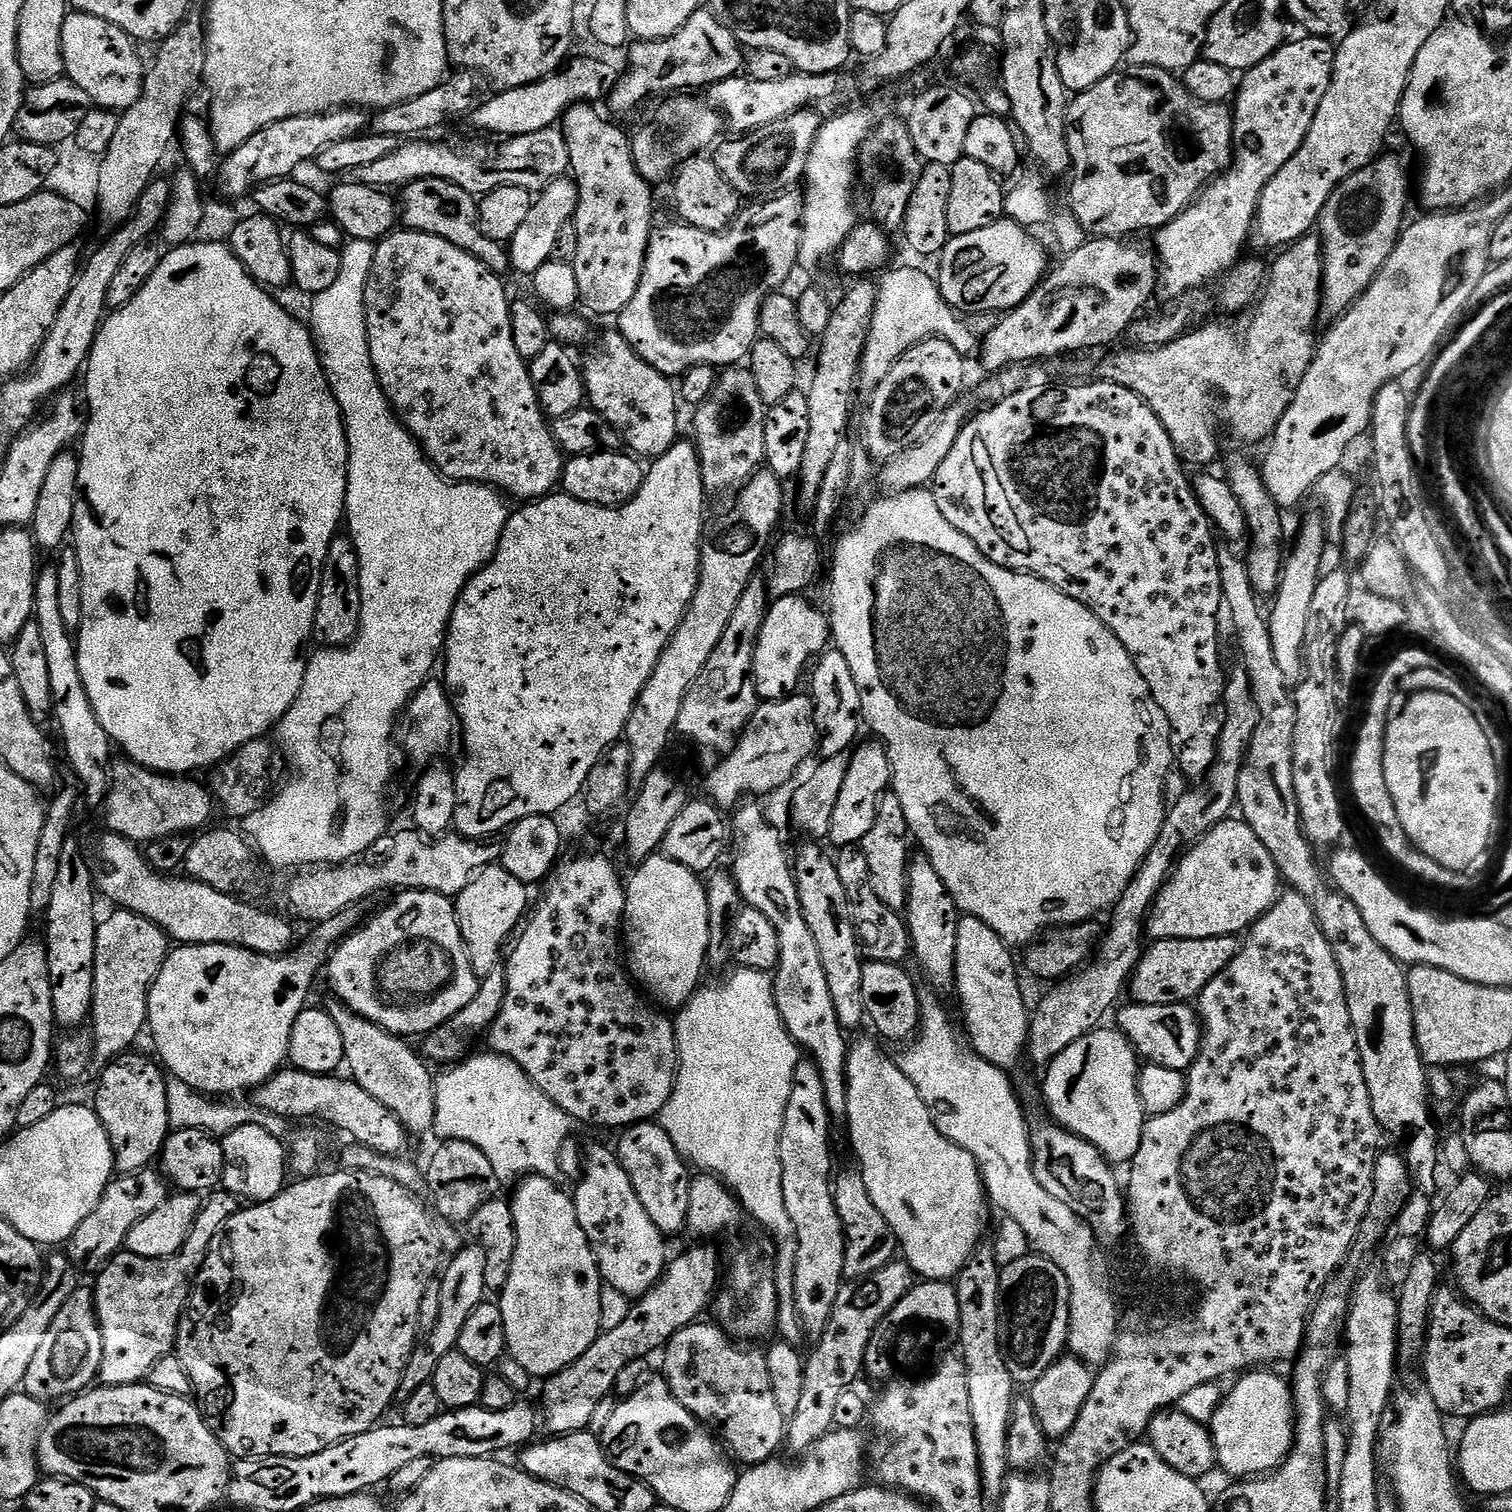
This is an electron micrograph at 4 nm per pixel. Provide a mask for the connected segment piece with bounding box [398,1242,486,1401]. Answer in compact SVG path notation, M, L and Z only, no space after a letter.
M472 1242L469 1248L464 1248L452 1261L445 1263L442 1275L438 1280L438 1322L434 1322L434 1330L430 1330L412 1349L412 1357L408 1360L406 1370L402 1374L400 1391L398 1393L401 1401L410 1398L418 1386L429 1383L438 1370L438 1362L446 1358L446 1354L457 1351L456 1343L462 1338L462 1326L470 1319L470 1314L485 1303L486 1300L486 1254L480 1245Z

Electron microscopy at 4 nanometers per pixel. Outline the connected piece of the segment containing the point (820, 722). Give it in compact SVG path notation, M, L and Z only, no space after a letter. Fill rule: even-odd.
M837 648L827 649L813 665L810 695L815 706L815 726L818 735L818 752L823 759L843 755L857 741L861 728L861 695L850 671L846 656Z

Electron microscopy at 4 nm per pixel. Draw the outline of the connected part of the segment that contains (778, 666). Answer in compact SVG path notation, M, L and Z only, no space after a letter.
M803 595L787 596L772 600L760 637L756 643L756 653L752 663L753 673L760 672L800 672L809 667L808 659L819 657L830 644L830 620L811 604Z

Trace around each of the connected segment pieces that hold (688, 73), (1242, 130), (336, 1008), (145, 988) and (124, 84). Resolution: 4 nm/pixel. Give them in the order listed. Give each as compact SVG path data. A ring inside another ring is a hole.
M697 10L673 36L664 40L641 40L633 43L627 52L628 73L612 92L612 108L616 112L628 112L659 92L676 94L681 90L707 89L737 75L746 60L742 45L711 10Z
M1305 35L1303 39L1289 39L1277 52L1270 54L1270 58L1243 73L1234 96L1236 104L1232 108L1232 146L1235 149L1232 164L1184 208L1182 214L1178 214L1166 226L1155 229L1158 292L1166 299L1175 301L1177 298L1184 298L1191 288L1200 288L1228 271L1228 277L1220 288L1220 304L1226 311L1243 313L1257 299L1266 276L1265 265L1260 265L1256 260L1236 263L1244 252L1244 243L1249 243L1254 231L1260 192L1266 182L1270 182L1270 178L1274 178L1274 174L1278 174L1278 170L1282 170L1282 166L1286 166L1286 162L1290 162L1290 158L1294 158L1294 154L1302 146L1314 122L1314 114L1318 114L1318 106L1330 86L1332 67L1336 61L1336 48L1331 39L1309 35Z
M335 998L329 1000L326 1010L330 1014L330 1018L334 1018L334 1023L342 1030L344 1059L346 1068L352 1071L349 1072L351 1079L355 1080L358 1086L362 1086L362 1090L366 1090L366 1094L378 1098L378 1102L382 1102L382 1106L386 1106L386 1110L393 1112L398 1118L398 1122L402 1122L402 1126L409 1134L431 1133L436 1123L436 1086L433 1073L428 1073L429 1065L422 1059L421 1053L417 1049L415 1052L408 1045L411 1043L407 1039L395 1036L382 1026L354 1014L354 1010L350 1010L340 1000Z
M115 909L113 913L104 921L97 925L95 936L95 968L94 990L92 996L92 1037L90 1034L80 1034L80 1049L77 1051L77 1042L72 1036L67 1037L64 1042L57 1047L57 1055L64 1056L71 1052L69 1056L64 1056L60 1060L60 1078L72 1088L91 1087L98 1079L104 1069L113 1060L123 1055L130 1047L140 1032L144 1032L148 1021L148 1000L151 984L156 980L161 972L165 959L170 951L170 941L168 936L156 923L150 922L142 915L136 915L132 911Z
M69 11L62 26L62 58L67 79L77 84L95 107L123 110L134 106L144 89L146 64L136 53L132 37L106 18Z

